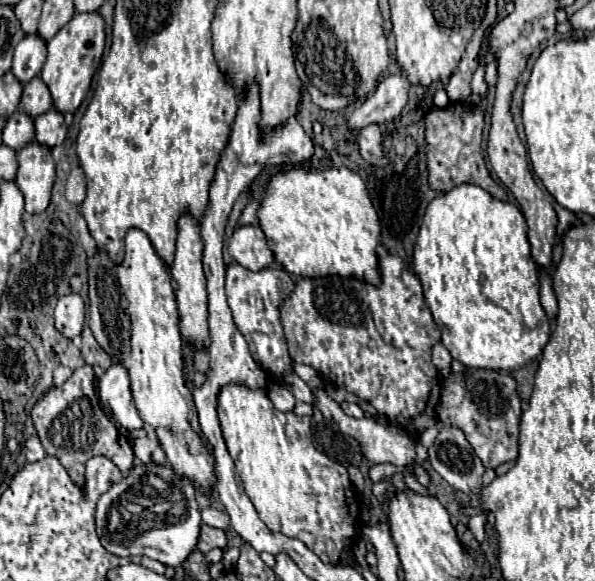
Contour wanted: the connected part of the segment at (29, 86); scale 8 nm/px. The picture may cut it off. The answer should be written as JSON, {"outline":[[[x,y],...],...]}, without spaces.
{"outline":[[[35,76],[31,82],[25,84],[21,104],[23,104],[25,112],[29,112],[29,116],[33,116],[33,118],[39,116],[41,112],[47,112],[53,106],[51,92],[49,92],[47,84],[39,76]]]}

